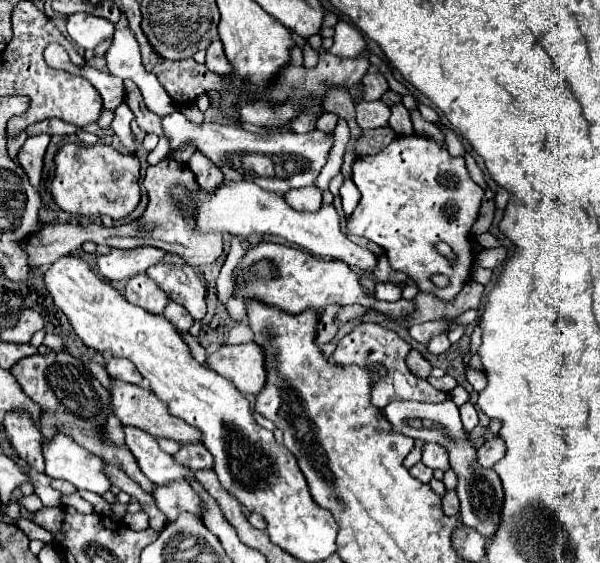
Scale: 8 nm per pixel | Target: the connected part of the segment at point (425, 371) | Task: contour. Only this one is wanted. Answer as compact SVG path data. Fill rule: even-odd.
M411 351L409 355L407 355L407 365L409 365L409 369L417 375L417 377L421 377L421 379L427 379L429 377L429 373L431 373L431 363L419 353L419 351Z

